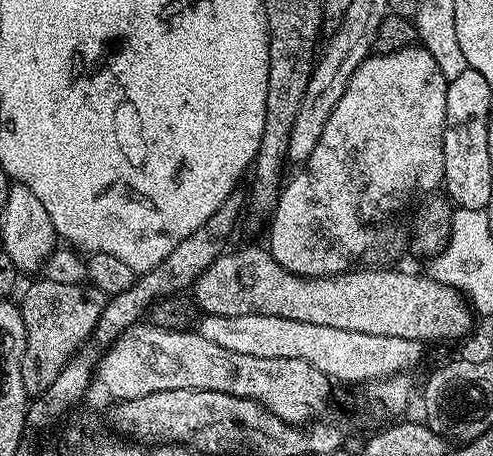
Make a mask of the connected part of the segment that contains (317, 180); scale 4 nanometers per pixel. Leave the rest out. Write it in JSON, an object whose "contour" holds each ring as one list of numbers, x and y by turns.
{"contour":[[413,44,407,49,401,51,393,51,392,53,378,53,365,58,361,63,361,67,357,67,357,71,353,71,353,79,349,79,349,87,345,87,345,95,341,95,341,99,337,102,337,107,333,107,333,115,329,115,329,123,325,123,325,131,321,131,321,139,317,139,317,147,313,147,313,155,309,155,309,159,302,162,299,174,295,178,288,180,286,184,280,188,279,201,275,204,274,213,270,214,269,222,271,221,271,242,269,242,269,248,273,259,285,267,291,273,297,273,300,277,329,277,333,273,345,273,348,272,356,263,383,263,387,256,395,257,399,253,399,244,404,244,405,241,405,229,398,225,395,220,406,211,410,210,412,206,416,204,415,196,418,193,422,195,431,195,436,192,443,184,443,168,445,167,445,159,443,158,443,128,445,127,445,95,447,94,447,79,445,75,441,73,437,60,433,59,433,55,426,49,420,47,418,44]]}

